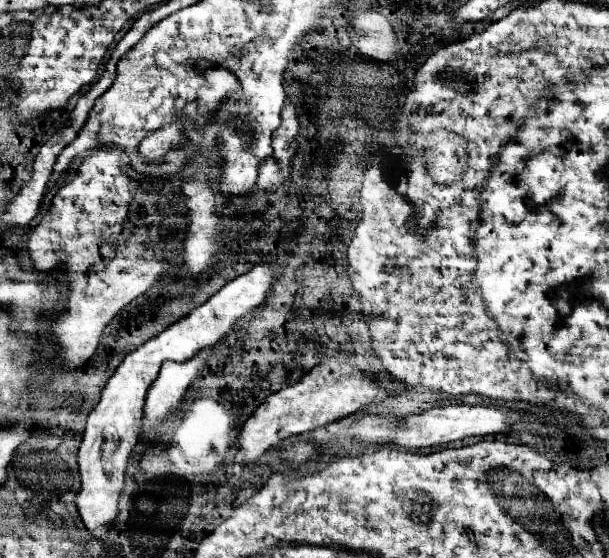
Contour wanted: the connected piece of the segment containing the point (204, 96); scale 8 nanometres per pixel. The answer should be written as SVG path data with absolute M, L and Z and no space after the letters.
M222 66L206 70L204 78L206 78L208 84L204 84L198 90L198 94L200 94L200 100L206 102L206 108L210 112L216 112L224 100L228 100L234 92L240 90L238 78L230 70L222 68Z

